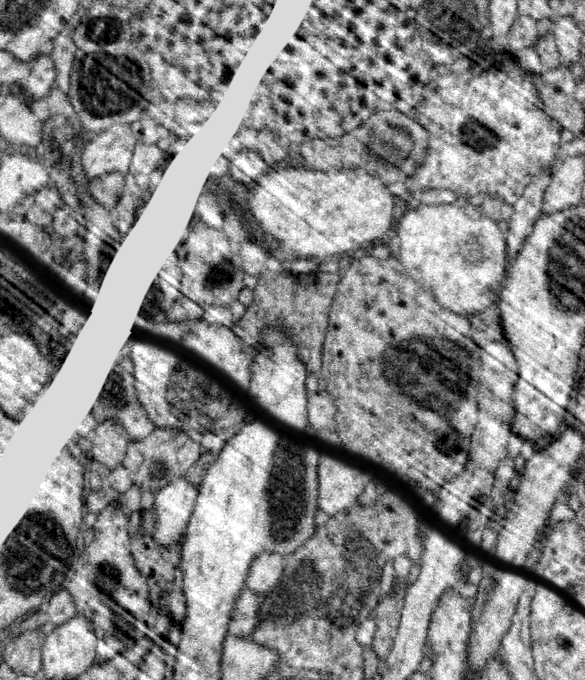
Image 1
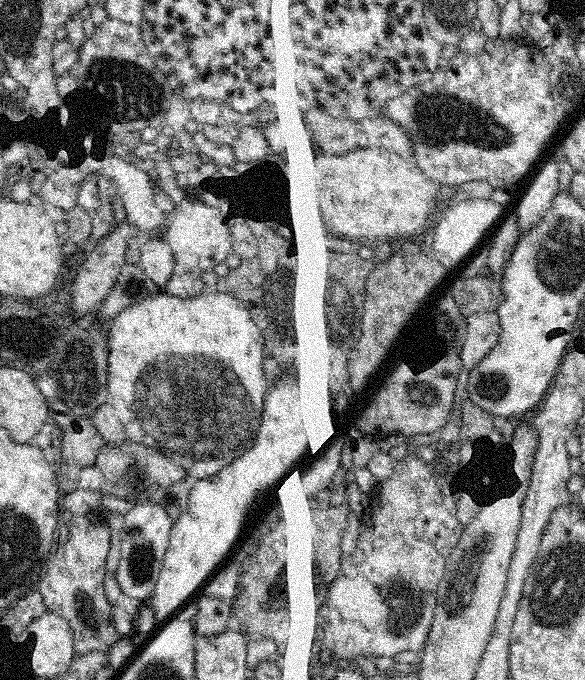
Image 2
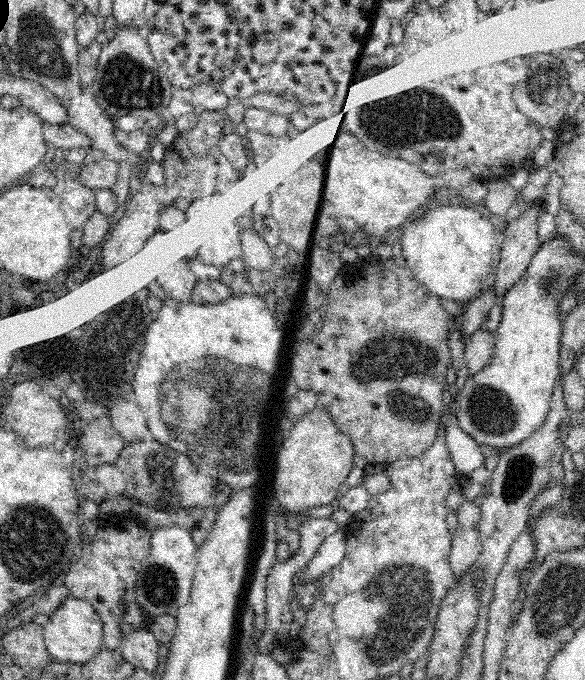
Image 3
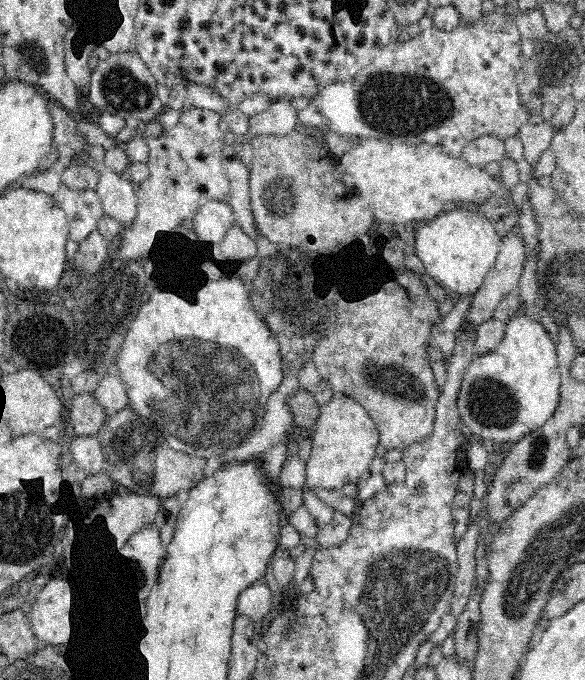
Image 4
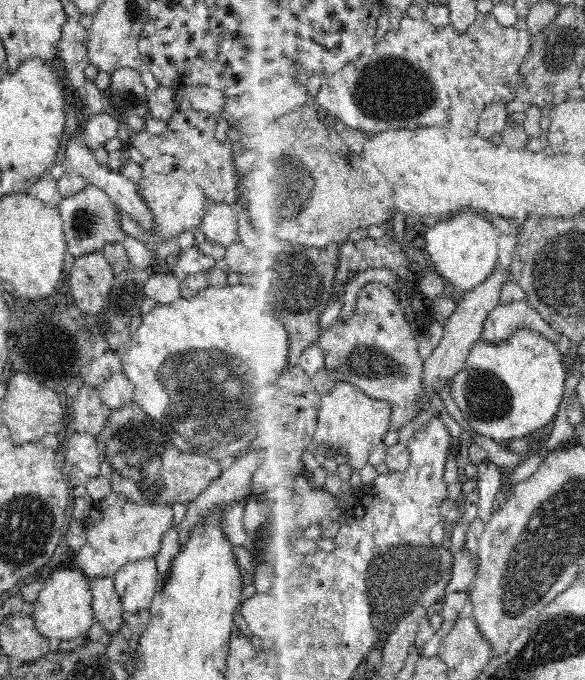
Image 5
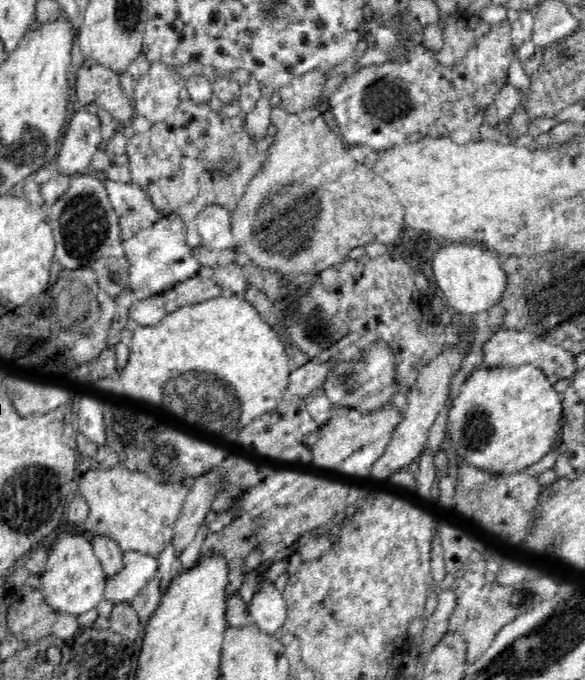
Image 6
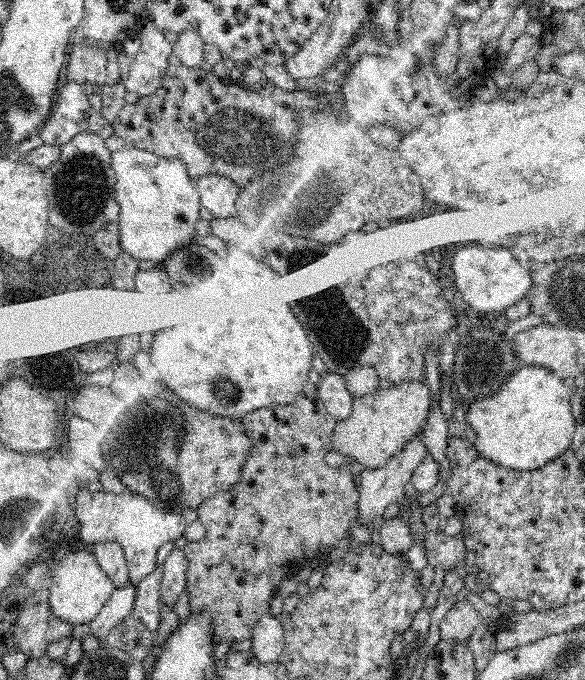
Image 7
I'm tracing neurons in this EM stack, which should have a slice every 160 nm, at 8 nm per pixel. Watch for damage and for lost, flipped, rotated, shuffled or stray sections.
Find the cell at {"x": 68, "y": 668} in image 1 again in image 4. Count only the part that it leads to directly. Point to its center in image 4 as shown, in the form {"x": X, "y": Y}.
{"x": 57, "y": 613}

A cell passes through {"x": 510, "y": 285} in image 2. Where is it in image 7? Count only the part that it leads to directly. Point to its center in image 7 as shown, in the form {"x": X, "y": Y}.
{"x": 527, "y": 423}

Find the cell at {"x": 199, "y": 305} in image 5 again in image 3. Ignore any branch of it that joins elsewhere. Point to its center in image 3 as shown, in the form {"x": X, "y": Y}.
{"x": 228, "y": 384}

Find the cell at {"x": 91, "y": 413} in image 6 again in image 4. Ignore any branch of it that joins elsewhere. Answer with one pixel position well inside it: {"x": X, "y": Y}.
{"x": 87, "y": 451}

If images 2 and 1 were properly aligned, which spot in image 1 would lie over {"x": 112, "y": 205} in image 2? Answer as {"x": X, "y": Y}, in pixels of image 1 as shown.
{"x": 95, "y": 208}

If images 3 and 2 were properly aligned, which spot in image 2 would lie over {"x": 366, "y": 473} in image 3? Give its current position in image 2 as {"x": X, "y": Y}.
{"x": 369, "y": 447}

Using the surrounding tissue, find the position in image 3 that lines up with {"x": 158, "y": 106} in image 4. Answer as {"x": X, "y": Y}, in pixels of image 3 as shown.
{"x": 163, "y": 101}

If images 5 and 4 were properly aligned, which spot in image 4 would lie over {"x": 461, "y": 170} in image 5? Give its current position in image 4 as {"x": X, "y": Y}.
{"x": 461, "y": 179}

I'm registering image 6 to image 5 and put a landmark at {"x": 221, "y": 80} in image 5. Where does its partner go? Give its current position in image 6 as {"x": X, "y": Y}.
{"x": 218, "y": 76}

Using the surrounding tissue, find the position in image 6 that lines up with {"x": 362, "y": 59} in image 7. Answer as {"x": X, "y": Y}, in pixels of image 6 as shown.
{"x": 366, "y": 70}

